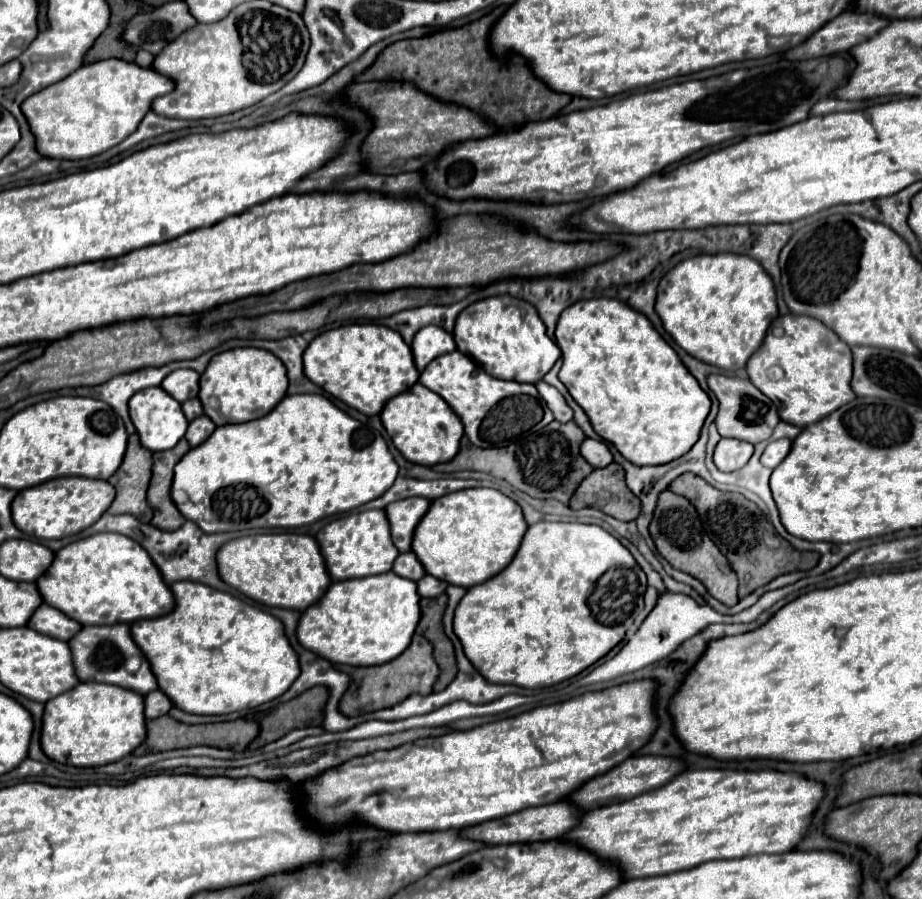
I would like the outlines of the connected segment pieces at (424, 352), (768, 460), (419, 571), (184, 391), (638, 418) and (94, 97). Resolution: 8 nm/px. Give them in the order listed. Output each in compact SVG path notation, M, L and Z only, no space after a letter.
M427 326L415 334L411 342L411 350L417 370L423 372L431 360L455 350L453 334L439 330L439 326Z
M787 438L775 440L765 448L765 452L761 456L761 464L767 468L777 468L781 464L781 460L789 454L789 450L791 450L791 440L787 440Z
M405 552L405 554L399 554L399 558L395 560L393 564L393 572L403 576L403 578L409 578L413 582L417 582L419 578L425 576L425 570L421 566L421 562L417 560L417 556L413 552Z
M175 370L163 382L161 388L177 402L195 398L199 392L199 374L195 370Z
M583 300L575 302L561 314L555 338L563 358L559 380L565 384L571 398L585 410L593 430L611 442L625 460L635 466L659 466L681 458L699 440L711 400L701 390L693 374L683 366L675 350L651 326L647 316L631 310L631 306L619 300Z
M99 60L75 70L63 82L33 94L23 102L23 114L35 130L37 146L43 156L61 160L81 160L97 156L135 132L155 98L173 92L175 82L125 60Z

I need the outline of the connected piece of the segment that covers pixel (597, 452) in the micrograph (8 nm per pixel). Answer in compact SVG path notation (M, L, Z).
M585 438L585 442L581 444L579 450L581 450L581 456L583 456L593 468L603 468L603 466L607 466L607 464L613 462L613 456L611 456L609 448L607 448L603 442Z

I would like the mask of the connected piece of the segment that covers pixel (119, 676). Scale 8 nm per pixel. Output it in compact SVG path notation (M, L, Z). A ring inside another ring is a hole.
M113 624L113 626L83 626L83 630L71 638L71 652L75 658L75 670L79 674L81 682L105 682L105 684L115 684L121 688L129 688L137 694L149 694L153 692L157 686L155 676L151 672L151 666L147 662L147 658L143 656L143 652L139 650L139 646L135 644L135 640L131 638L131 630L127 624ZM139 654L141 656L141 664L135 672L127 670L127 660L131 656Z

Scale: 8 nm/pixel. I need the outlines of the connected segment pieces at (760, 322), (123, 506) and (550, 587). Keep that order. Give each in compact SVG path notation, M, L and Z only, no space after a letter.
M705 254L669 270L657 290L655 312L665 332L693 358L735 372L759 350L769 324L779 316L769 274L753 258Z
M131 434L123 466L119 466L119 470L109 478L109 484L117 490L117 496L107 512L131 514L137 518L145 514L145 522L151 522L151 508L145 500L149 478L151 478L151 452L141 446L137 434Z
M537 522L537 524L527 528L527 534L521 542L521 548L517 550L513 562L505 570L501 570L491 580L467 590L467 594L463 596L463 600L459 602L459 606L455 610L453 630L455 630L457 638L463 644L465 656L471 660L471 664L489 682L515 684L515 686L521 686L521 688L547 688L547 686L555 686L563 680L569 680L577 674L581 674L585 668L595 664L599 658L603 658L613 646L617 646L625 638L627 630L633 626L635 616L643 610L645 588L647 588L647 578L645 578L643 570L639 568L639 564L635 562L635 558L631 556L631 552L615 536L611 536L607 530L603 530L601 526L579 524L579 522Z

